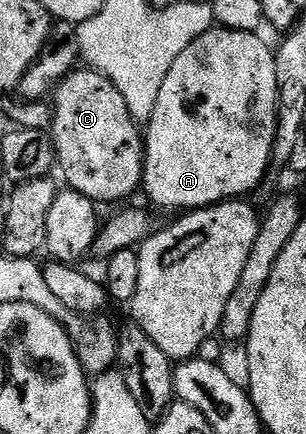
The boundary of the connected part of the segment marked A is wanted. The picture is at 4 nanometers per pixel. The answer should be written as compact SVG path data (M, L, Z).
M215 27L200 35L193 45L180 51L180 59L172 63L172 71L164 79L164 87L160 87L160 95L156 99L156 111L152 111L152 119L144 126L144 160L142 163L141 188L146 189L149 204L155 210L178 209L177 211L193 211L207 209L210 205L218 205L221 201L242 199L250 193L266 177L266 172L272 169L270 156L274 150L274 140L278 130L278 88L276 87L276 63L274 49L261 41L258 33L245 33Z

